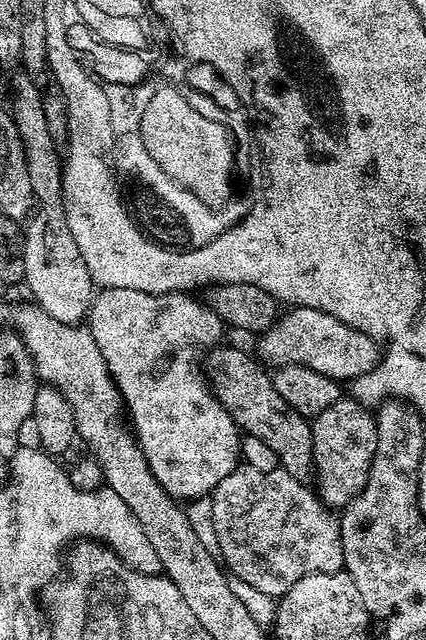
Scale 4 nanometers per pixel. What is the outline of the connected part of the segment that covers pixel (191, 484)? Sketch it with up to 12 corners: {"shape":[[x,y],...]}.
{"shape":[[100,289],[85,319],[176,500],[241,462],[195,361],[225,323],[191,292]]}

